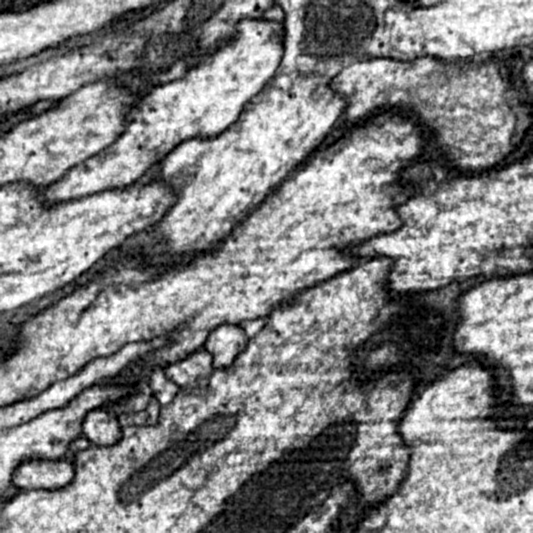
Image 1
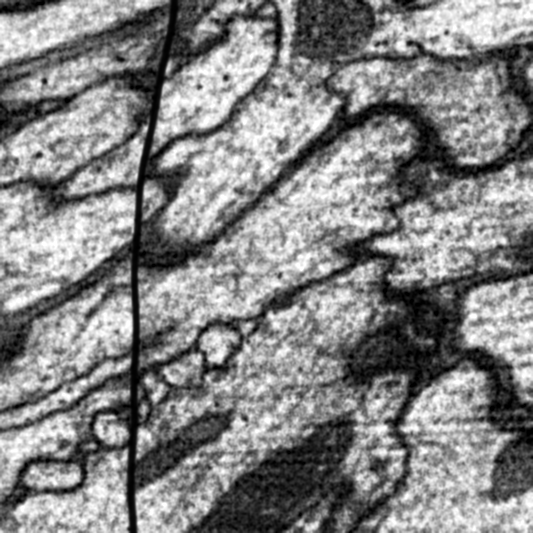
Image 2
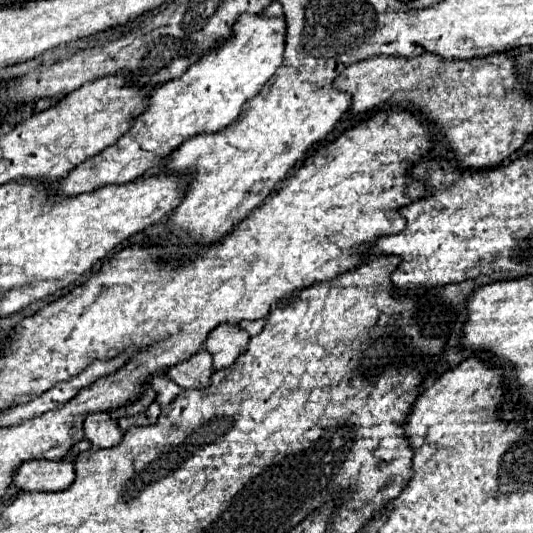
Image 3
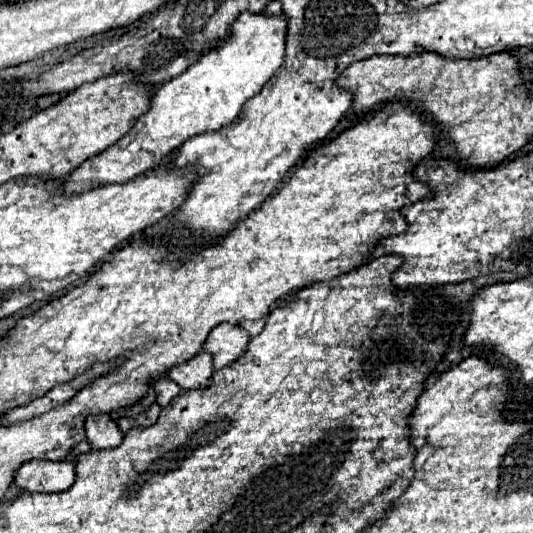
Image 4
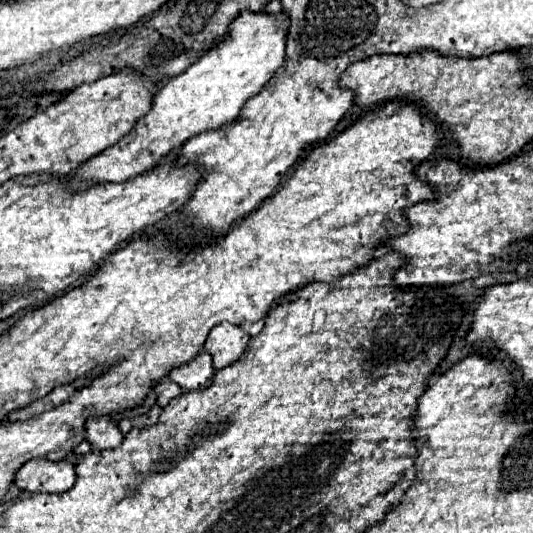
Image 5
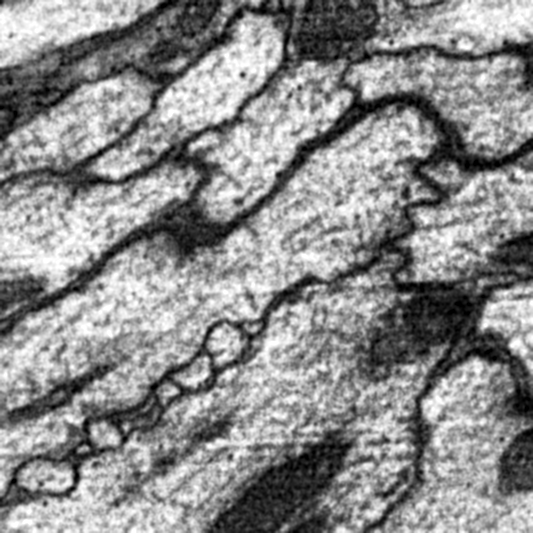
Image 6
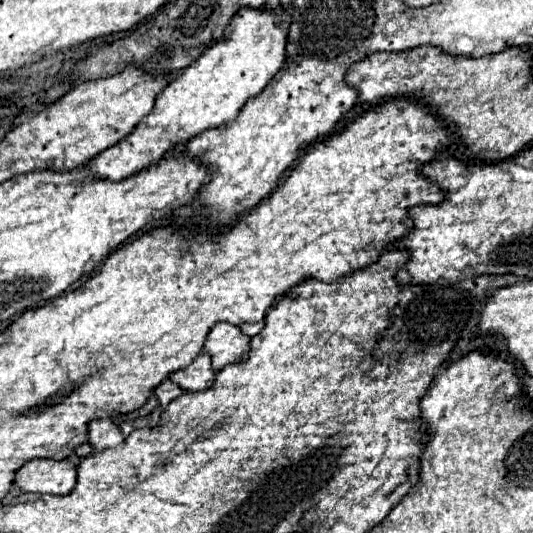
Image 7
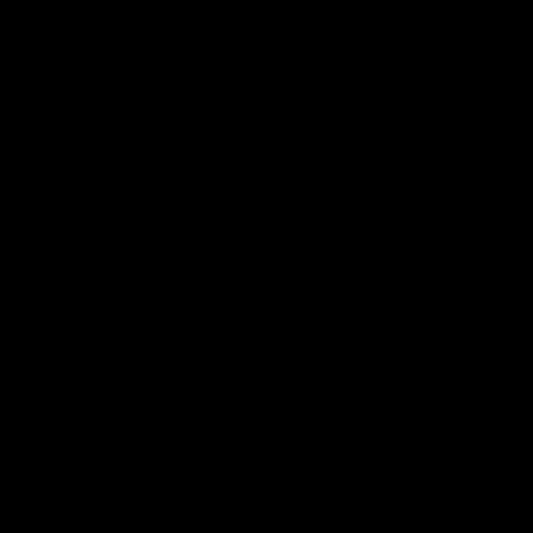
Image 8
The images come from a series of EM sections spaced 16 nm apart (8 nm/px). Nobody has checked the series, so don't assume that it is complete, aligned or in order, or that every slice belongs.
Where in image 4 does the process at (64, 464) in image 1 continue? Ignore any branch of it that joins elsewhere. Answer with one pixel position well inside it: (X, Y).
(38, 475)

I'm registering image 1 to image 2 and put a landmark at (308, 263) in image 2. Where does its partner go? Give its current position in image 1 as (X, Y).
(313, 263)

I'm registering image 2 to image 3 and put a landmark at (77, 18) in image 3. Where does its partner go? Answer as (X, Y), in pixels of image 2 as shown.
(84, 19)

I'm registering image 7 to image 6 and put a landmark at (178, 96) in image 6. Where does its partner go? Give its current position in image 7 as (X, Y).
(178, 96)

